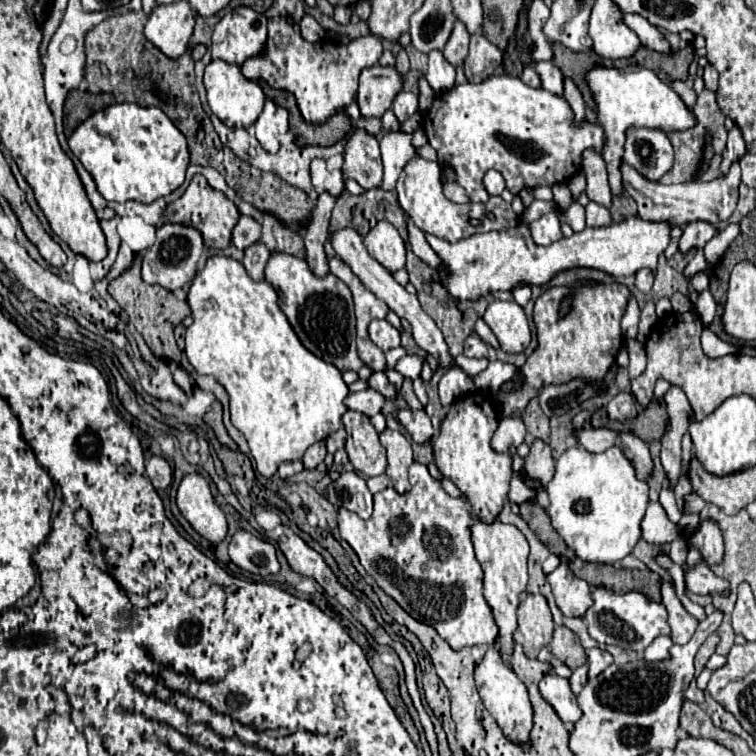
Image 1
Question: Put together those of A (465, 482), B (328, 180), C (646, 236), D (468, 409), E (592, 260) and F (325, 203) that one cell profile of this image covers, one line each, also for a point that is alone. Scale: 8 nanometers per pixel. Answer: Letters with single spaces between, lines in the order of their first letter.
A D
B
C E
F

